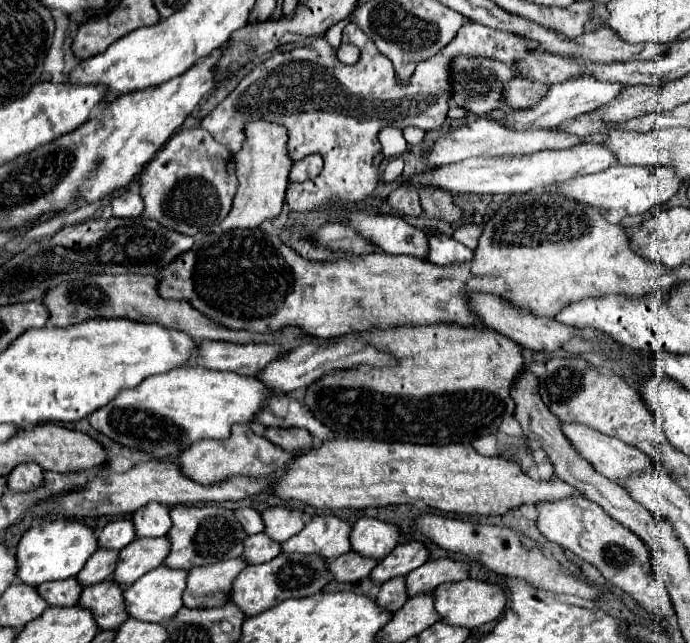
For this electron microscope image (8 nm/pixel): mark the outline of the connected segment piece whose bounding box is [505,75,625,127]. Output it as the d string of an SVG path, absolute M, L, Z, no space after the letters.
M579 75L579 77L573 77L565 83L551 85L549 93L543 97L541 103L537 103L529 111L511 111L505 117L505 123L511 125L511 127L557 127L567 119L573 119L577 115L595 111L595 109L611 103L623 91L623 87L625 87L623 83L599 81L595 75Z

